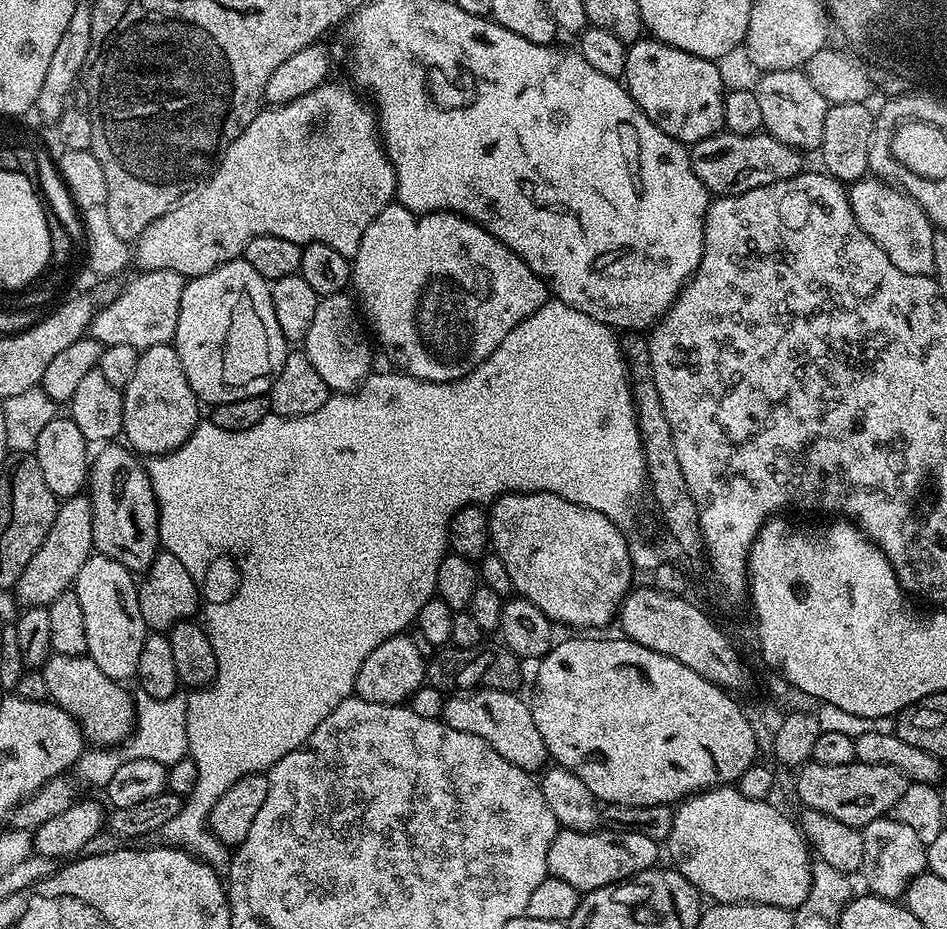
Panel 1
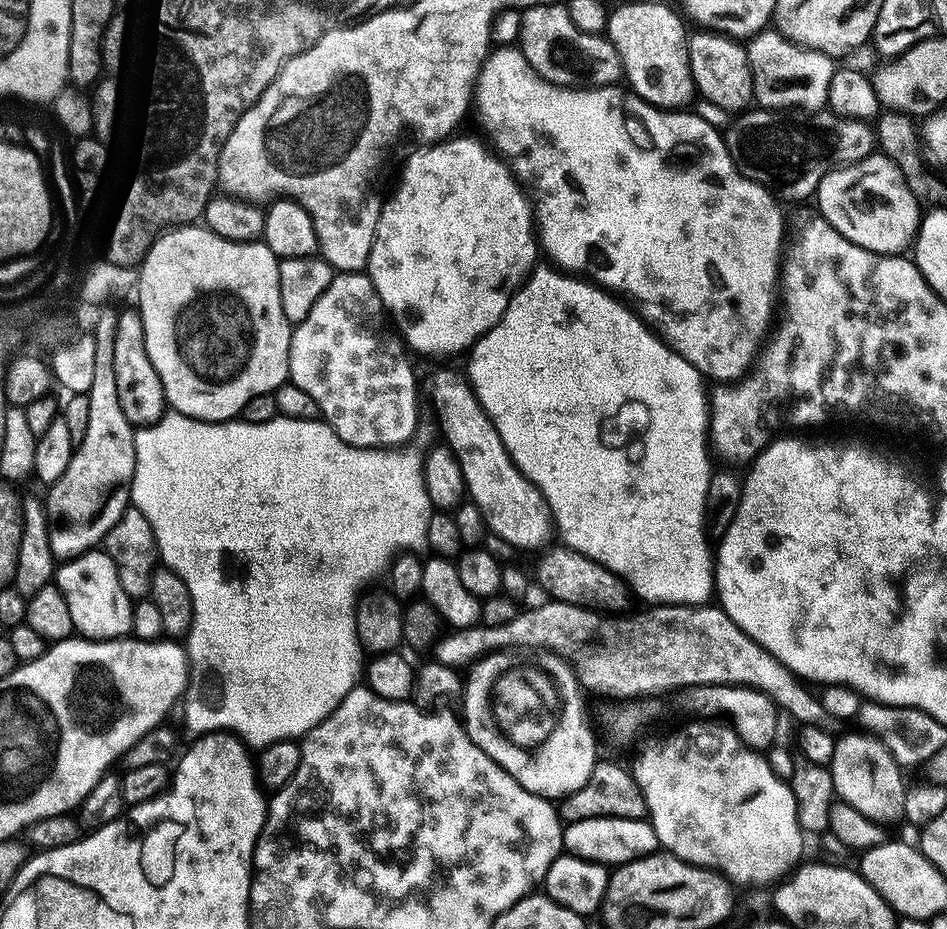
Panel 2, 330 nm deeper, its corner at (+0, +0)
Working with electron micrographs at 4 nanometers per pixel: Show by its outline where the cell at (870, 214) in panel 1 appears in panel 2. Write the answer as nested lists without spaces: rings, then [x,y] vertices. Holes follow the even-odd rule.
[[[873,154],[865,160],[859,160],[857,164],[837,166],[828,171],[815,190],[815,200],[817,204],[815,207],[820,215],[825,216],[830,222],[830,226],[834,226],[834,230],[838,230],[838,234],[842,234],[847,240],[866,250],[881,252],[883,256],[895,256],[911,249],[916,234],[920,231],[922,205],[910,190],[902,170],[898,170],[895,162],[883,154]]]

